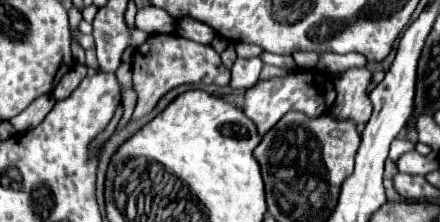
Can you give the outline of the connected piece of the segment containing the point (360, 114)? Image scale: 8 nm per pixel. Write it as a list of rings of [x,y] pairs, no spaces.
[[[351,68],[335,76],[337,102],[329,112],[335,120],[353,120],[367,124],[373,112],[372,103],[366,94],[373,74],[367,68]]]

